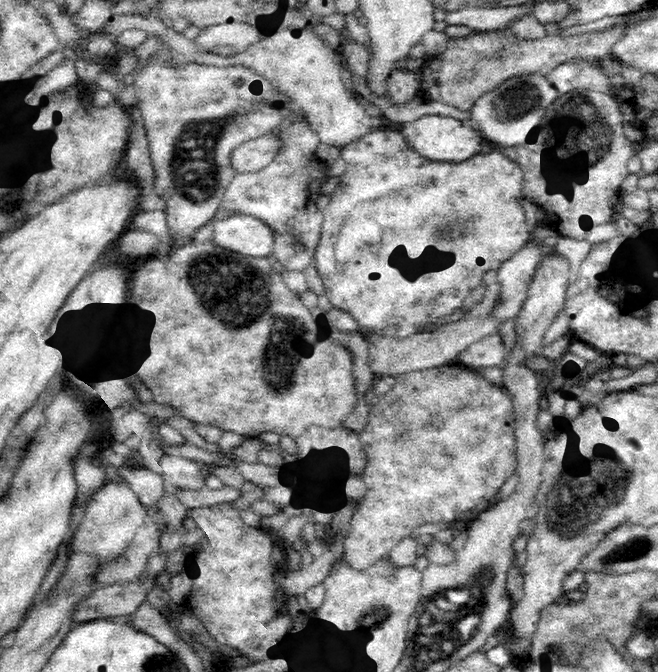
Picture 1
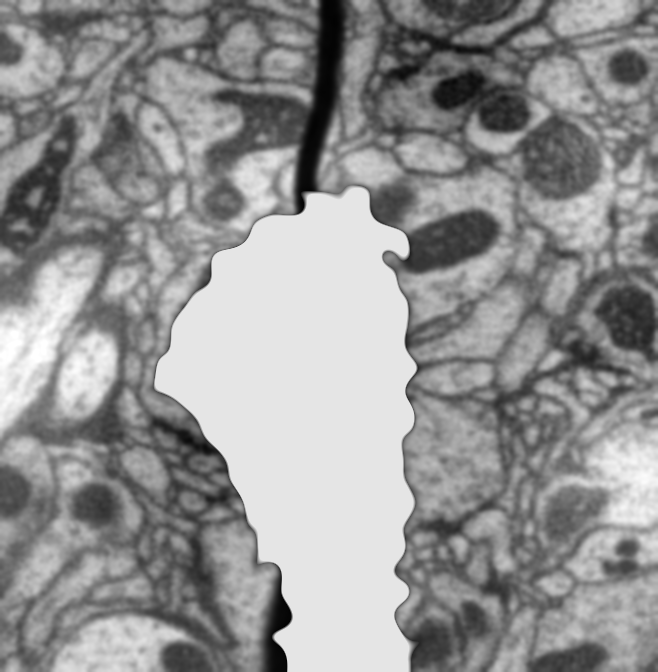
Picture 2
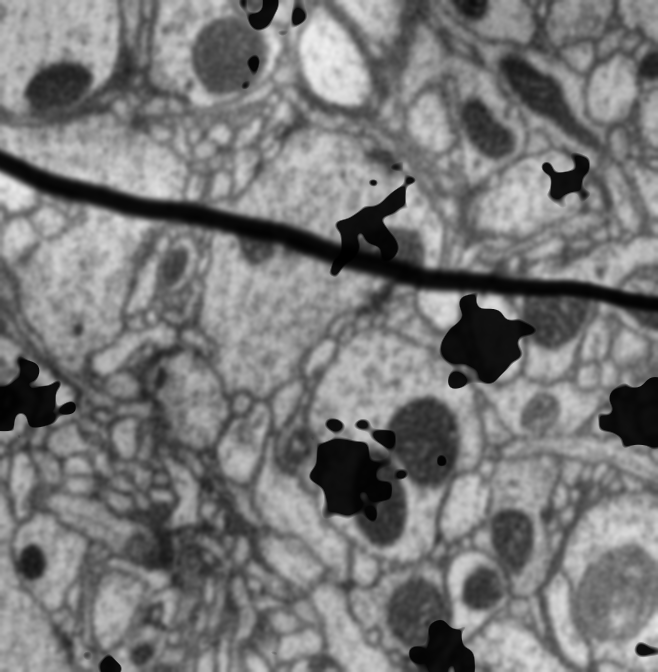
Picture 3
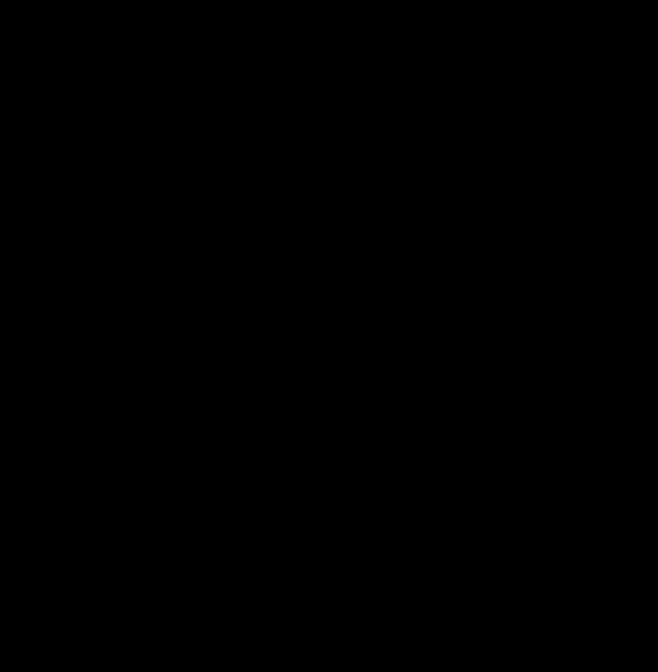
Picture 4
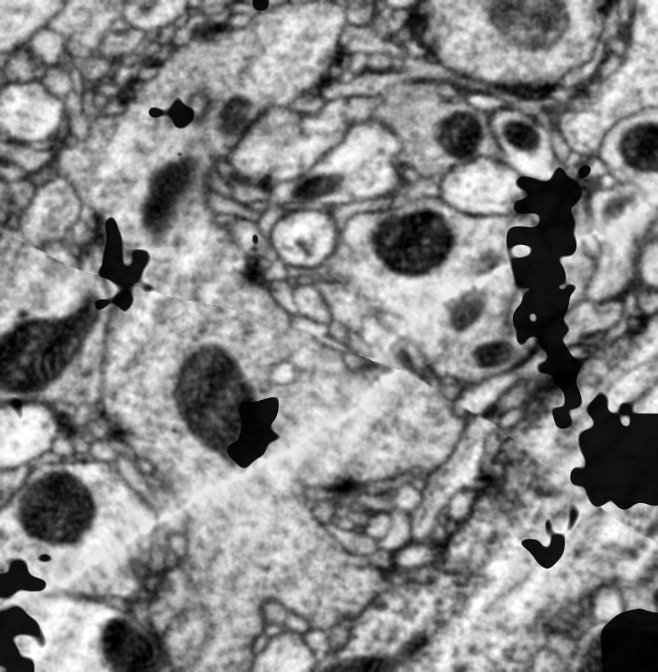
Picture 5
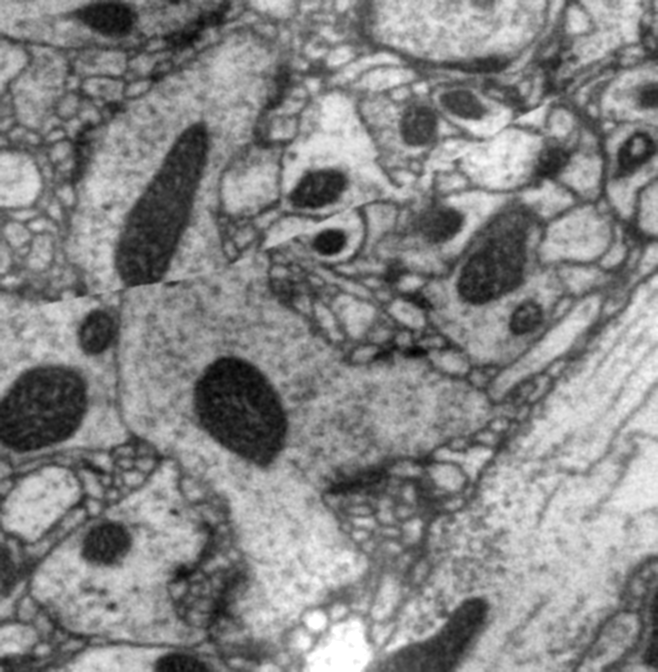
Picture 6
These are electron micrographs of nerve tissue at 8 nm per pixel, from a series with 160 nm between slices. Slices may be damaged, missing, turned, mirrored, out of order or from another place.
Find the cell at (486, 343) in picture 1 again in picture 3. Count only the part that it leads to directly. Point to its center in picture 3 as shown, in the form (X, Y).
(238, 454)

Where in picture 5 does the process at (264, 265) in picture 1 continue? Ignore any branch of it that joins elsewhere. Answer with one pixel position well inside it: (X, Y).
(193, 346)

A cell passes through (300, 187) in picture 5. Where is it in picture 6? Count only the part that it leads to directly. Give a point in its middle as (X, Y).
(332, 168)

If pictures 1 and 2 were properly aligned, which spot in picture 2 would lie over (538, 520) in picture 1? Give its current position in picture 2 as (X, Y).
(530, 531)

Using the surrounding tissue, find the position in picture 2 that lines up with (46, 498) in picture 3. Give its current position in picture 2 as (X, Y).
(552, 562)

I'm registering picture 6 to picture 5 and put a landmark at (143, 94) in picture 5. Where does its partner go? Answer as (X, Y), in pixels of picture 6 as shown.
(105, 135)

